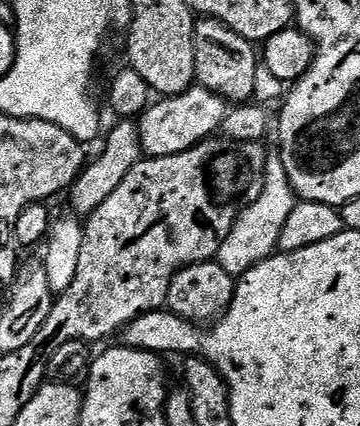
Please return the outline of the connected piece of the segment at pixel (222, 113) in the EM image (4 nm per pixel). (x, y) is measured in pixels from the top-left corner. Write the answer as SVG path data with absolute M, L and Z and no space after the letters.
M192 86L188 92L176 96L156 99L137 120L143 156L165 158L181 154L193 146L202 144L204 140L212 139L222 129L228 111L229 105L226 100L198 86Z

